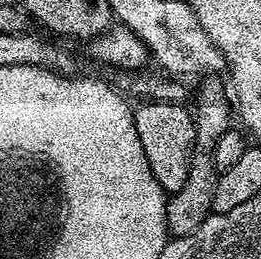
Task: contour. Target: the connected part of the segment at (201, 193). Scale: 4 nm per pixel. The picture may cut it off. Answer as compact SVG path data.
M208 76L203 79L205 81L198 90L196 106L193 105L192 108L196 138L192 158L189 160L188 179L184 182L184 186L166 201L166 230L171 237L192 234L214 212L216 182L220 175L215 166L216 141L232 124L232 120L230 120L232 106L228 99L228 92L225 83L222 84L218 79L220 78L216 76Z

